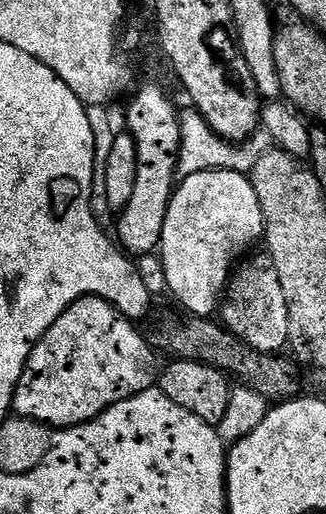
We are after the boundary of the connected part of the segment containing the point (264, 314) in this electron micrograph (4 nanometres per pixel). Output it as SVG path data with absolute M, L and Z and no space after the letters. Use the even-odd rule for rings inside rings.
M261 253L255 258L247 257L233 271L220 306L220 321L227 330L244 340L244 344L265 354L277 354L285 351L290 341L288 300L284 284L280 284L280 272L276 272L276 264L270 259L269 253Z

